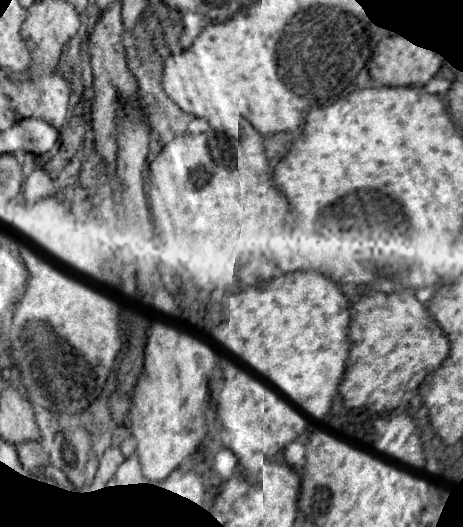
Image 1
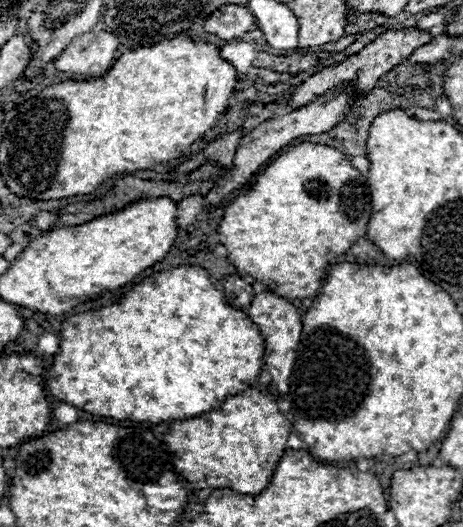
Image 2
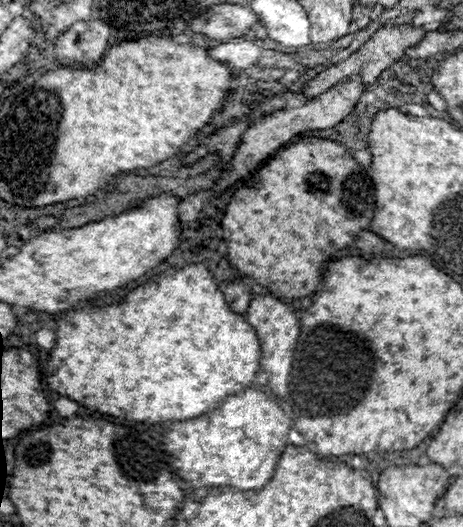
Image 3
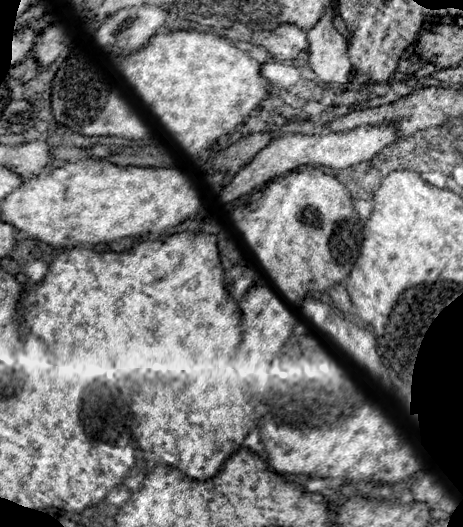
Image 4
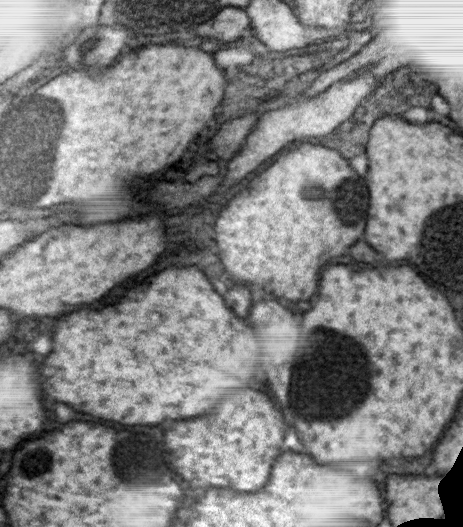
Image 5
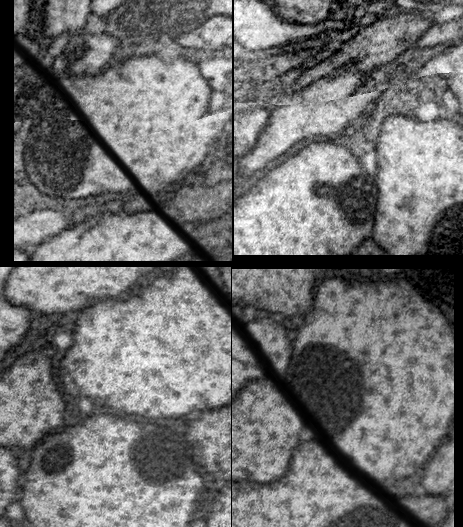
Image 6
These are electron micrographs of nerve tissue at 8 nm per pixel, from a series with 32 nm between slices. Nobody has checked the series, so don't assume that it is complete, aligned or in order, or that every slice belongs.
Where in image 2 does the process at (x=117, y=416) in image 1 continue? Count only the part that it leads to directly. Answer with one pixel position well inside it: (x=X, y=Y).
(x=45, y=221)

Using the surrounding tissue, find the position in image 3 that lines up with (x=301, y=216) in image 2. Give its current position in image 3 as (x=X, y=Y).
(x=302, y=209)

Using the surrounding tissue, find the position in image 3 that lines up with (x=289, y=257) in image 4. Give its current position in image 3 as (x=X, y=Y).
(x=301, y=229)

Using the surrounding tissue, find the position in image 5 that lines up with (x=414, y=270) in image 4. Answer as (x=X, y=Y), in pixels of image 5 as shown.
(x=430, y=198)

